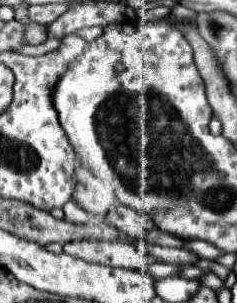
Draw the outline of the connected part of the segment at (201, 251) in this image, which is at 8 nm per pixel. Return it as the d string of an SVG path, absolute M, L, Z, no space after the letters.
M191 241L191 243L185 243L185 249L195 253L199 259L215 259L221 255L219 249L213 249L209 243L205 241Z

